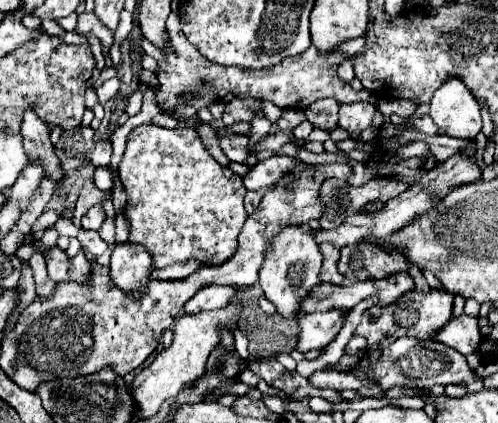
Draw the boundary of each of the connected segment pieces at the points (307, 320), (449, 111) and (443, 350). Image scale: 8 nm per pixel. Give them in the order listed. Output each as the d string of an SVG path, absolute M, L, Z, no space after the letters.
M324 311L324 313L306 313L300 317L300 339L298 351L306 353L308 349L322 349L326 347L334 335L340 331L344 323L342 311Z
M450 77L436 89L430 101L430 117L450 137L458 139L474 139L482 129L476 97L458 77Z
M400 337L390 347L386 347L376 363L368 363L366 375L358 379L376 381L376 385L382 391L388 391L394 385L402 387L422 387L430 389L434 385L450 385L450 383L462 383L466 381L474 371L468 367L466 357L460 355L456 349L438 343L438 341L422 341L414 337Z

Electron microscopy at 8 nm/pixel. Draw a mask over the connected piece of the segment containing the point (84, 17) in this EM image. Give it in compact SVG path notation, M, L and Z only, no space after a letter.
M80 13L78 15L78 27L76 27L80 33L82 31L88 31L88 33L92 33L92 35L96 35L98 39L102 39L102 49L104 49L104 53L110 49L110 45L112 45L112 33L110 33L110 29L94 15L94 13Z

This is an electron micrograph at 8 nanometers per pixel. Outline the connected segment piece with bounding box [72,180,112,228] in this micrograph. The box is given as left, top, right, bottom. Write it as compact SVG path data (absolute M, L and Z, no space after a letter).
M93 180L86 182L80 191L72 218L73 223L78 228L82 227L81 219L86 214L88 209L90 209L90 207L94 206L95 204L102 203L106 198L110 198L112 200L111 191L101 191L95 186Z

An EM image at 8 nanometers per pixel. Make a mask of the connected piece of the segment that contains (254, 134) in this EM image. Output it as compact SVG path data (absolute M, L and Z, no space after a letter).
M254 115L252 121L250 121L250 143L256 143L256 141L268 137L272 131L274 131L272 123L266 117Z

